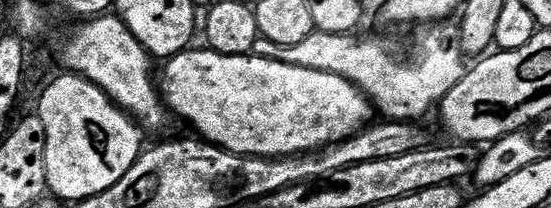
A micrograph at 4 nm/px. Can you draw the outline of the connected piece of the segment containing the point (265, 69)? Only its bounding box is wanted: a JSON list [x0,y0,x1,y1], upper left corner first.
[160,48,372,158]

